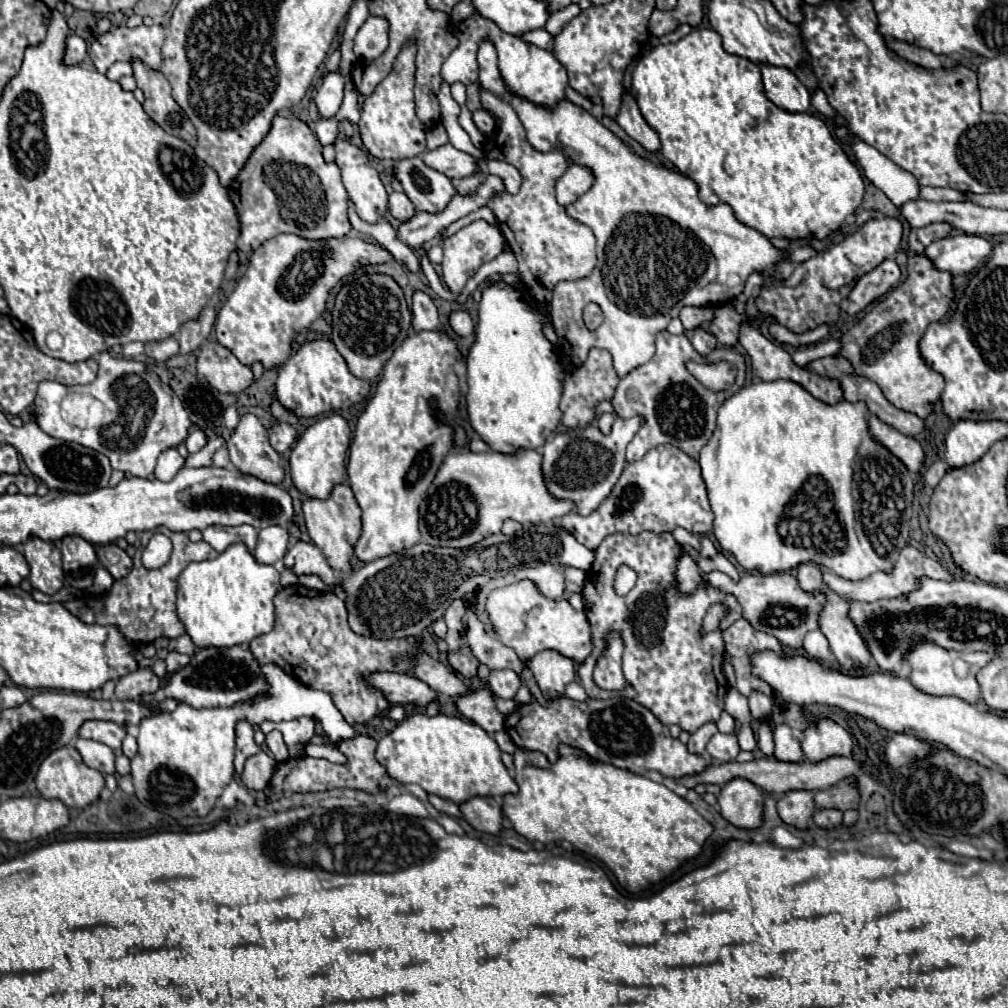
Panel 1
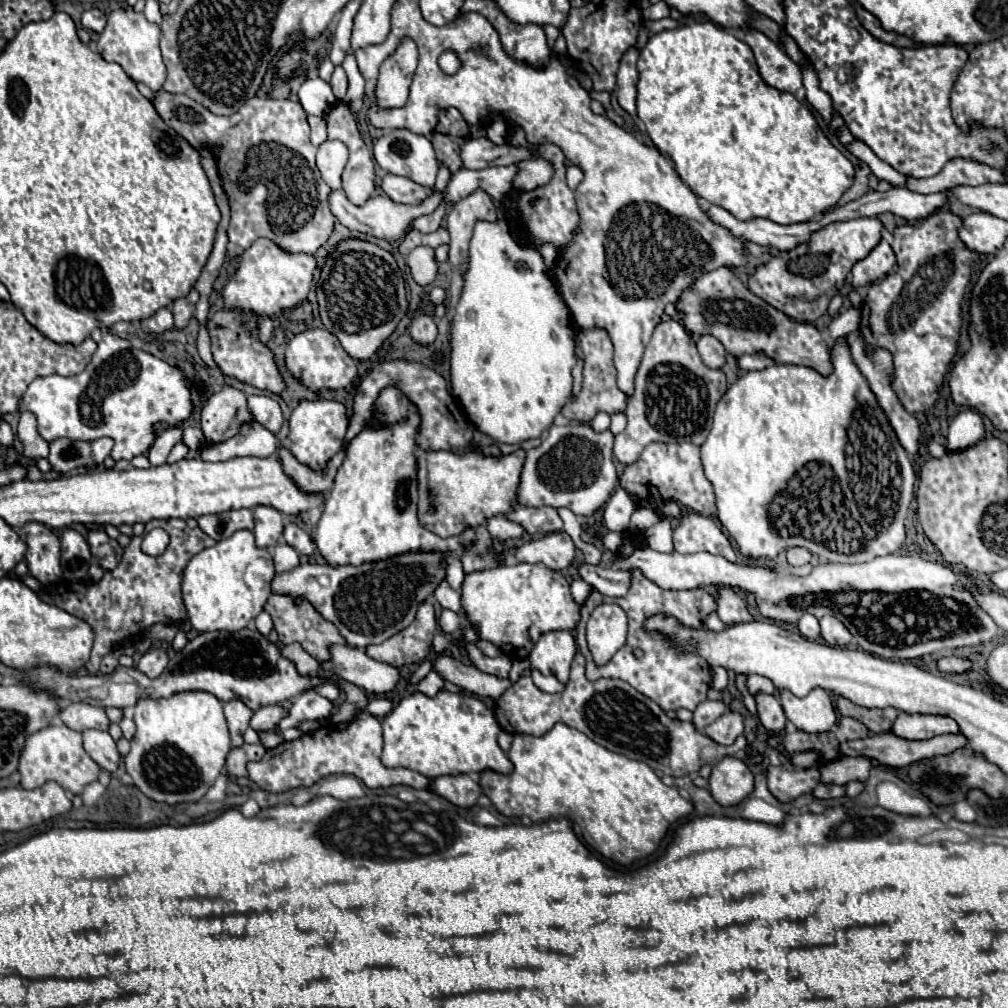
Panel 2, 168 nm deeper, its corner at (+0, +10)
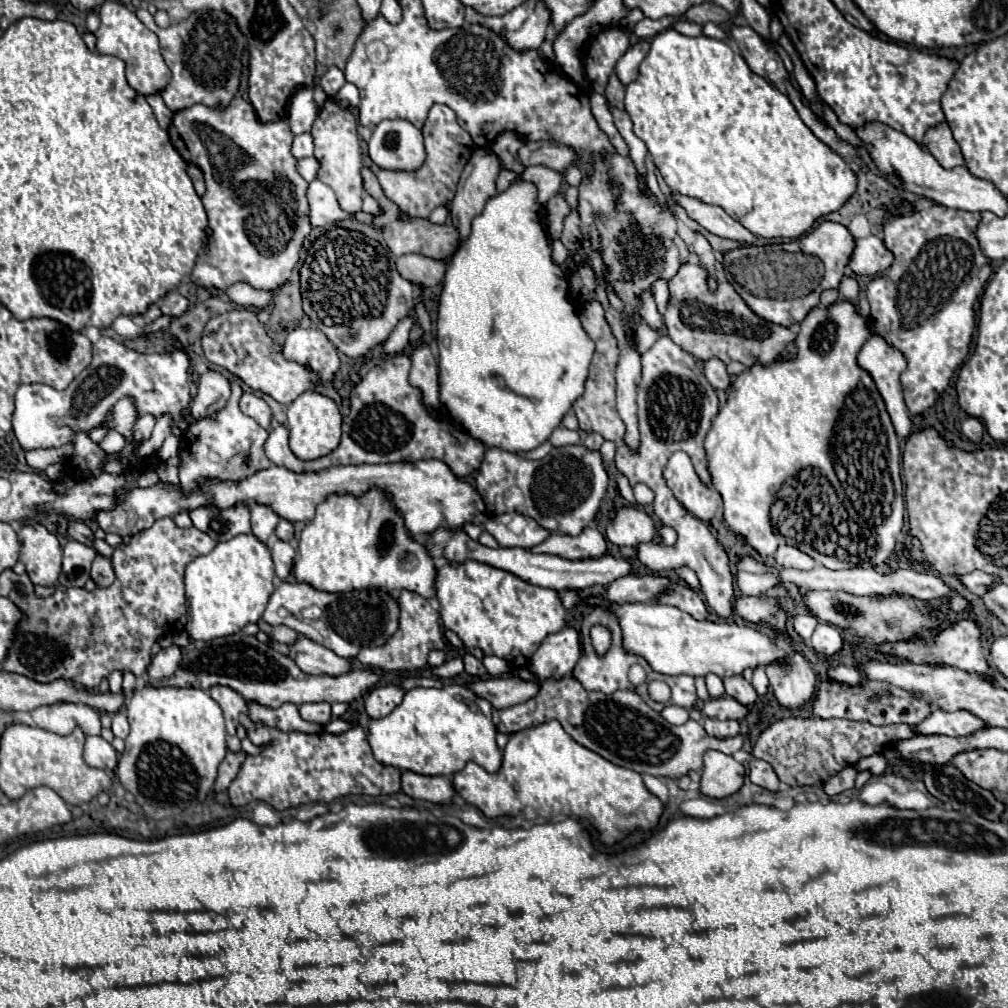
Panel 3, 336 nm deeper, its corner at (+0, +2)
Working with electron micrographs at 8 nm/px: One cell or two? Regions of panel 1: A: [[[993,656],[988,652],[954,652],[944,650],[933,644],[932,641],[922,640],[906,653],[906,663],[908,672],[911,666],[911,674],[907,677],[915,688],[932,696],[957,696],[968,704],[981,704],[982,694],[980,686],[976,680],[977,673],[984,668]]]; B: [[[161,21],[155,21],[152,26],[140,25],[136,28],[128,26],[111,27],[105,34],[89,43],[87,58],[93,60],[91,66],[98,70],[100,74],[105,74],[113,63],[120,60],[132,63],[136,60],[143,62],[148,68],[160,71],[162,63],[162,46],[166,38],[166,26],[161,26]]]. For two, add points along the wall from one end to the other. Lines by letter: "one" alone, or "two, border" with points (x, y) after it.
A: one
B: one

